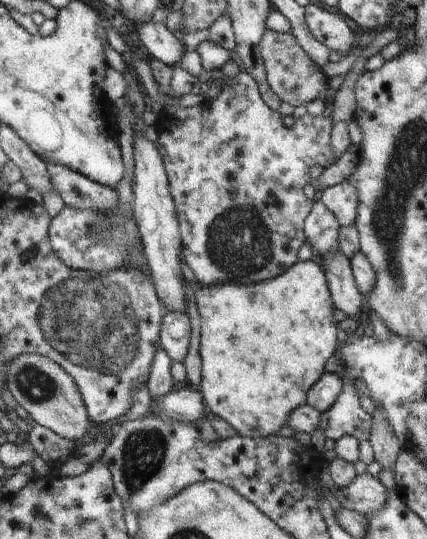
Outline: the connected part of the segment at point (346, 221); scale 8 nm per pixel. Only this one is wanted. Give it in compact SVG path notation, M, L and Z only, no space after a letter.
M342 180L322 190L319 202L336 218L338 225L351 225L358 205L357 189L348 180Z

